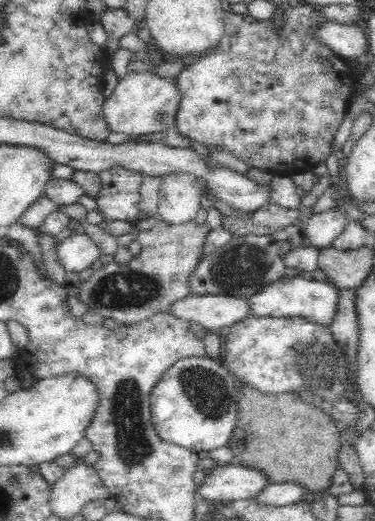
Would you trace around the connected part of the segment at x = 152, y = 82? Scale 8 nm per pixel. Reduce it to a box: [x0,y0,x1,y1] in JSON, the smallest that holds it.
[102,70,180,136]

